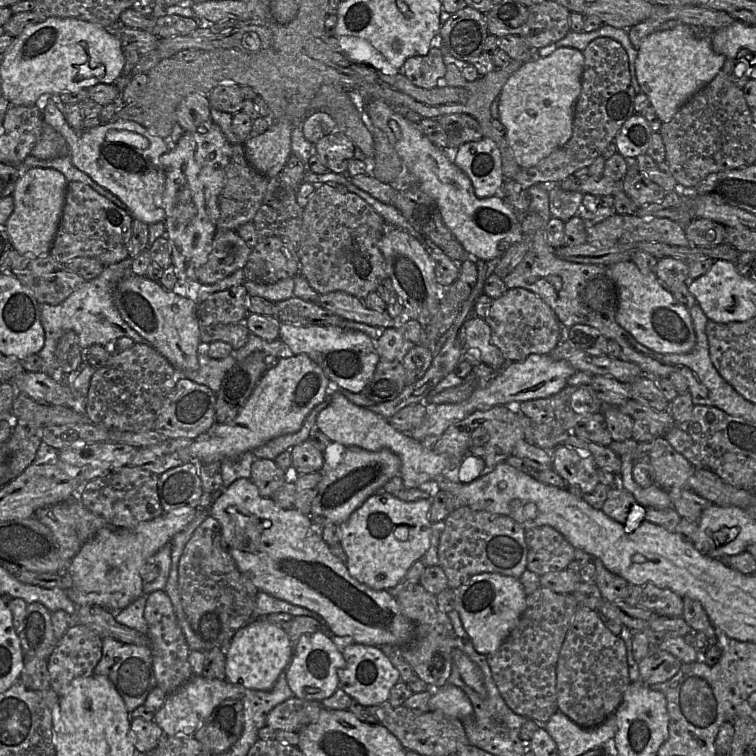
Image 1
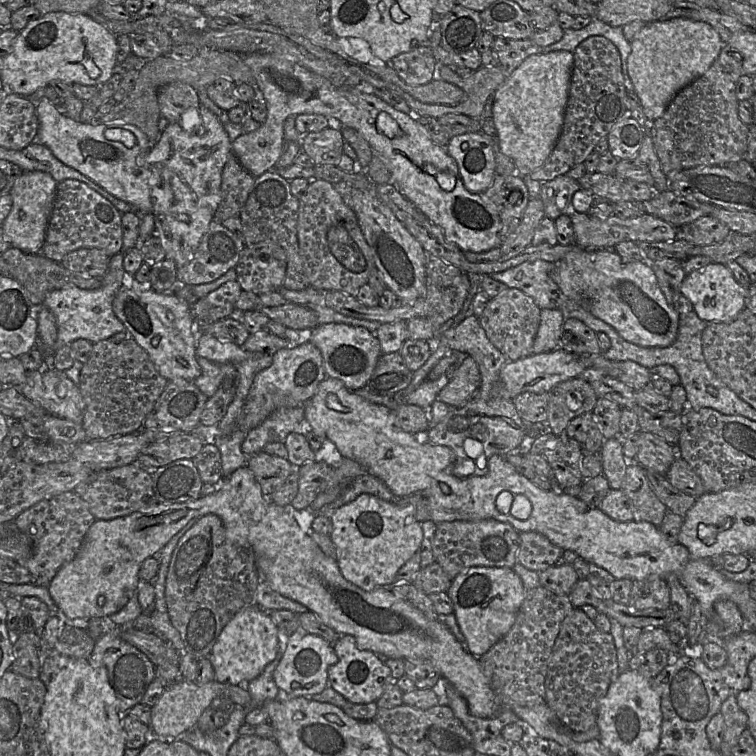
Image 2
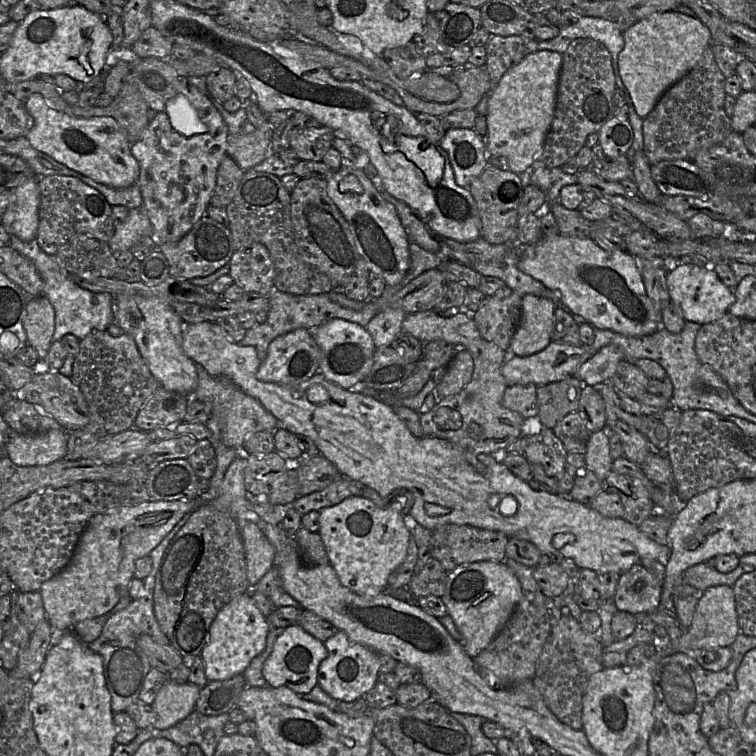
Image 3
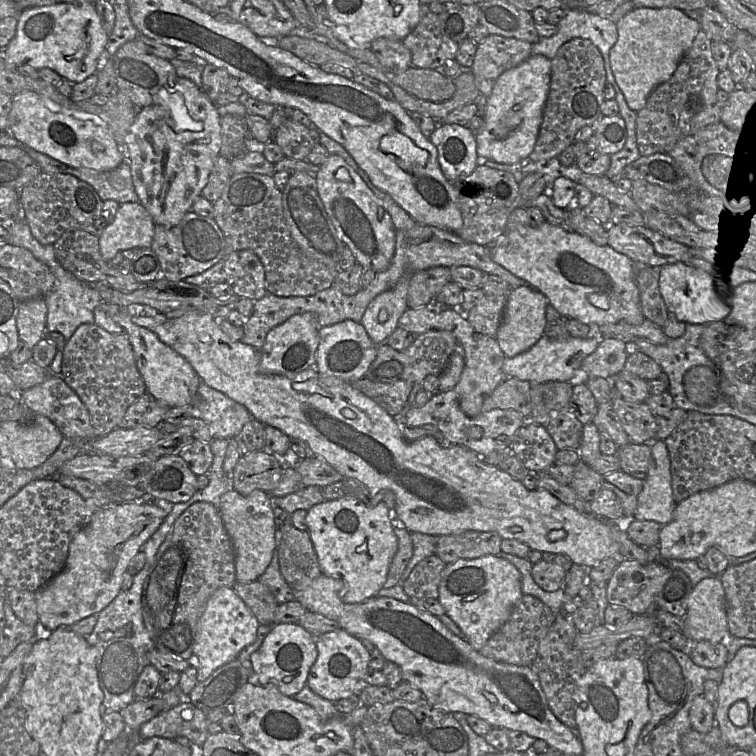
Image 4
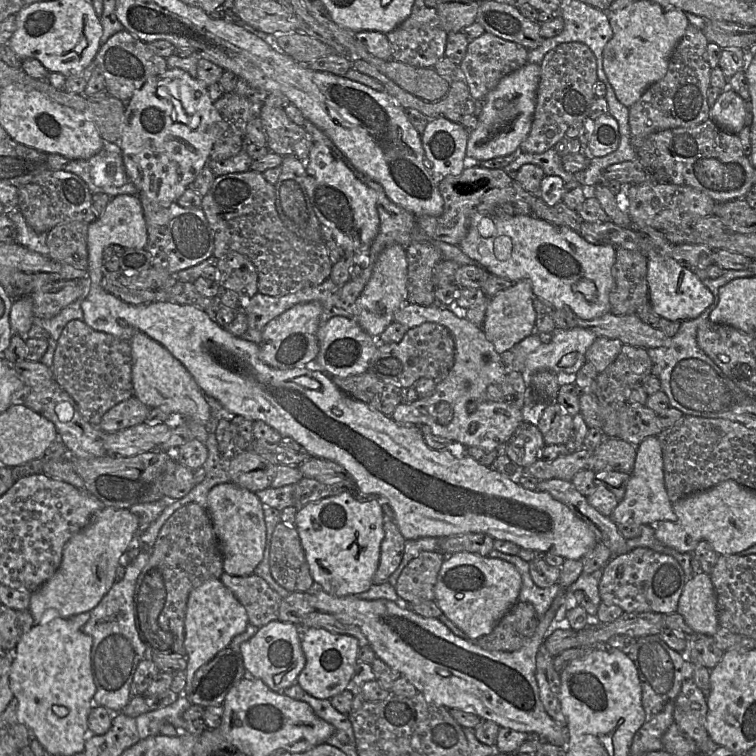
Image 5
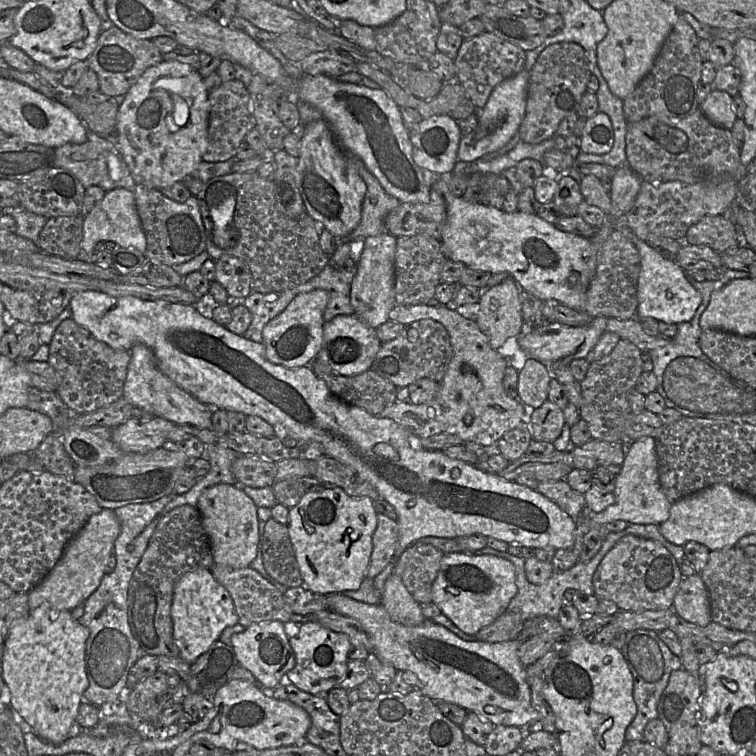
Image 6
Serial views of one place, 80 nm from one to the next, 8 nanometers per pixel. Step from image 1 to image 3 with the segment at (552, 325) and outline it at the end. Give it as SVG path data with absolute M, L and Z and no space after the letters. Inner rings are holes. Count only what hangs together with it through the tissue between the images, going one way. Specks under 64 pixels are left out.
M509 286L487 296L472 318L480 334L509 352L512 337L521 319L522 296Z

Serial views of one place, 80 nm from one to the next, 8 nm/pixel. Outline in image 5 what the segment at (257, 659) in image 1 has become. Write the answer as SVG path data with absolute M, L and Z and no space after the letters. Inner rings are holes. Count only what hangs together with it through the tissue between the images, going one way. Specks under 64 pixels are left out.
M211 579L194 588L188 597L185 613L186 688L190 691L196 671L231 641L246 631L247 612L234 594L220 580Z

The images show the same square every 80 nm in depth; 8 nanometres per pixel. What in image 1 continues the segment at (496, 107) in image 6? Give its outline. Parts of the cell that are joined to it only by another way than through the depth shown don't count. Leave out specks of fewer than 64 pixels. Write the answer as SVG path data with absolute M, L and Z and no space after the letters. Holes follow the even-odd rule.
M561 47L548 56L525 62L505 83L499 96L499 121L506 129L506 140L521 169L537 165L570 140L573 133L574 109L581 93L583 67L582 51Z

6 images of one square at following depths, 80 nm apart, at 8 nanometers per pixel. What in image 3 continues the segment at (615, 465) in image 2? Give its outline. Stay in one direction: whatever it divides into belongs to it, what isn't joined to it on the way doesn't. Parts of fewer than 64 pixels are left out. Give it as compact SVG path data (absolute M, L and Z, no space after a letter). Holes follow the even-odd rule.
M607 429L592 432L584 453L586 467L603 482L612 471L613 458L610 454L609 432Z

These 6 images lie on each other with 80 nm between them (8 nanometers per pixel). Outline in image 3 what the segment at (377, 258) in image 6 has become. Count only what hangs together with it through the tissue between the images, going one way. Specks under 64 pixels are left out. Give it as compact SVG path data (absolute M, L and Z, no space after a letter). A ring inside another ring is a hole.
M387 308L369 321L366 329L376 348L392 345L396 336L402 331L402 322L406 315L399 308Z

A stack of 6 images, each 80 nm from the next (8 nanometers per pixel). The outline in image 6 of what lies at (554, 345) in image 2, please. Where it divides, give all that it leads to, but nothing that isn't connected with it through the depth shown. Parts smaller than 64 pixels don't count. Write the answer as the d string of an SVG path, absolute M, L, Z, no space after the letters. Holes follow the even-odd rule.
M512 278L502 283L483 289L477 307L476 322L481 331L488 337L493 349L500 349L511 338L518 338L524 331L520 293L522 288Z

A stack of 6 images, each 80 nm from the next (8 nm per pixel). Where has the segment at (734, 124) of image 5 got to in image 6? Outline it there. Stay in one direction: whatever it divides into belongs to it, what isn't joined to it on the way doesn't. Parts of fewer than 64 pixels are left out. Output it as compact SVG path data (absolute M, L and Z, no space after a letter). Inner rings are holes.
M711 91L700 108L711 123L728 130L737 119L733 97L724 91Z

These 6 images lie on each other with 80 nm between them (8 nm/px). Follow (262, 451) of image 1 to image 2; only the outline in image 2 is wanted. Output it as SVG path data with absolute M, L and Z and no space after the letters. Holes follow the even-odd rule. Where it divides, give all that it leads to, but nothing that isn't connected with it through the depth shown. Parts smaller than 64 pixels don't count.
M303 406L281 407L273 411L260 425L245 433L242 450L249 457L262 452L268 443L284 443L291 432L306 435L311 431Z

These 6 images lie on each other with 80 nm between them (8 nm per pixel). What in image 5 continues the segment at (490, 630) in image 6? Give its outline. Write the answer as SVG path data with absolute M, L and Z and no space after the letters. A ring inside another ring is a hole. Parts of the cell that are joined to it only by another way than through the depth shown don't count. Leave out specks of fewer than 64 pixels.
M518 601L489 634L472 642L488 651L515 651L528 641L537 625L534 607L528 602Z

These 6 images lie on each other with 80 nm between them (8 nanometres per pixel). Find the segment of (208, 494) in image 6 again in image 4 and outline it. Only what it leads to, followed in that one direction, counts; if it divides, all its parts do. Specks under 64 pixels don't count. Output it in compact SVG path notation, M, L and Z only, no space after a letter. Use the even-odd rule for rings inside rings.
M230 489L220 498L218 509L233 544L238 582L249 583L258 580L276 553L277 539L273 508L272 498L261 490L244 495Z

